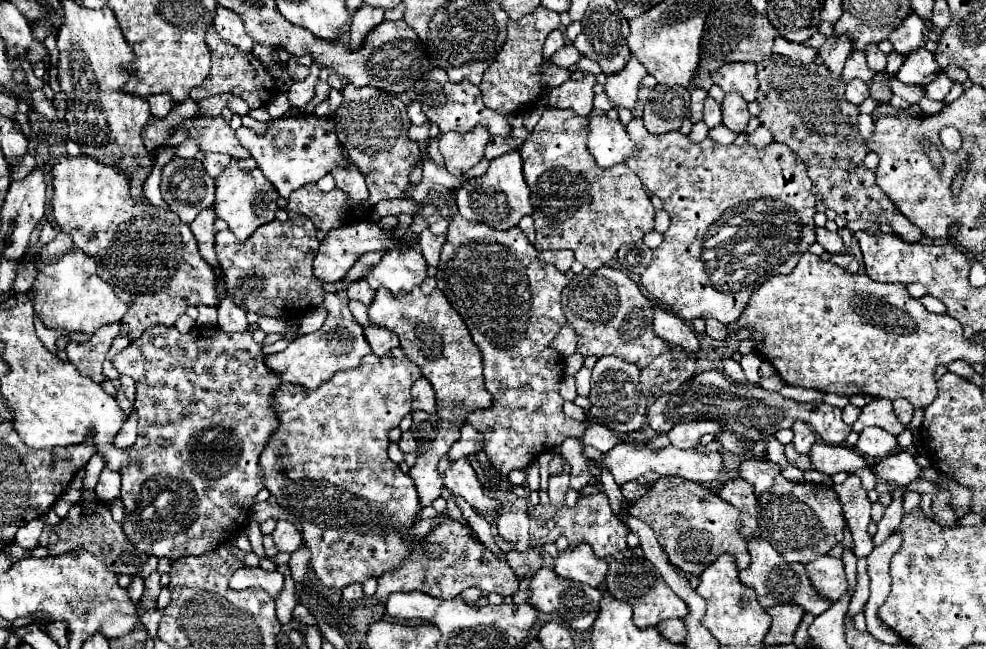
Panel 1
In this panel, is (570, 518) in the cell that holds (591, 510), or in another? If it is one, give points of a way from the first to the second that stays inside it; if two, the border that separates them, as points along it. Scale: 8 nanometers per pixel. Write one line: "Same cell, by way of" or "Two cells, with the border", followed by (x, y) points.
Same cell, by way of (578, 509)

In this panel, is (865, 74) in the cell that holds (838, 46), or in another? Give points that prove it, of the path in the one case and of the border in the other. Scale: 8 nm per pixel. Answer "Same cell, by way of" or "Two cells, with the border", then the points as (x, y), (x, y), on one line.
Two cells, with the border (843, 81), (841, 75), (841, 73), (843, 72), (843, 67), (845, 66), (845, 63), (847, 62), (849, 55), (854, 50)

